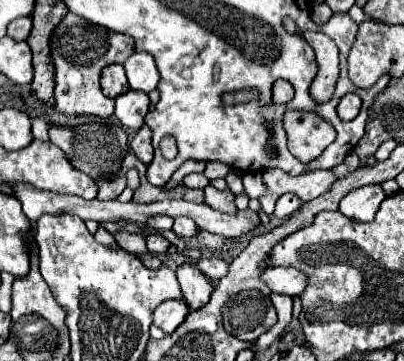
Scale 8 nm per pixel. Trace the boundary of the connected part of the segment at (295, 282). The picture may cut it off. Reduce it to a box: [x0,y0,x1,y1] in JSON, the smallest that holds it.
[262,267,308,297]

